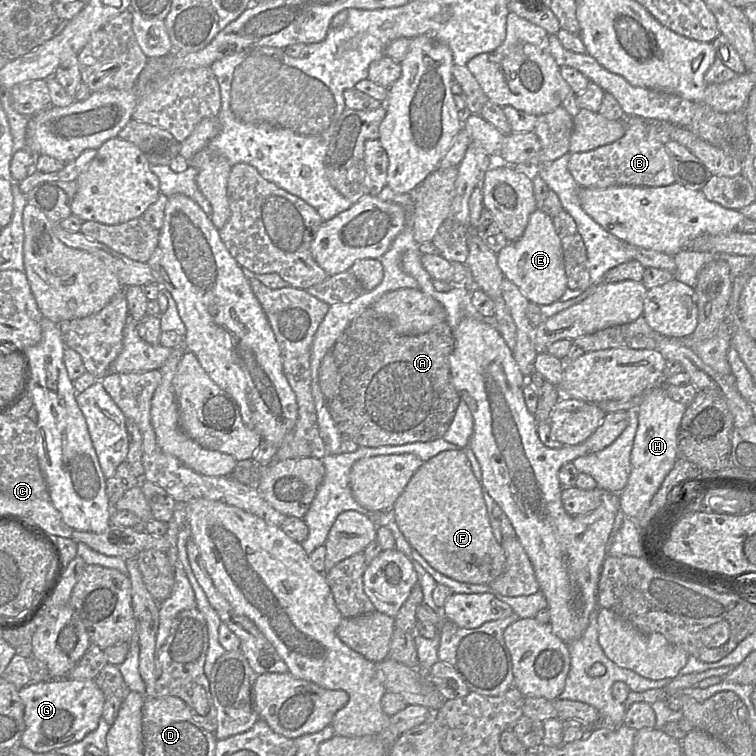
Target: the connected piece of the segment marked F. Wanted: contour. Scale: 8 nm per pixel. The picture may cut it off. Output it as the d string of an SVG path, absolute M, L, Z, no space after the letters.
M463 449L443 451L424 462L392 506L391 512L411 548L446 577L463 583L489 585L502 574L504 552L491 530L483 486L475 477Z

